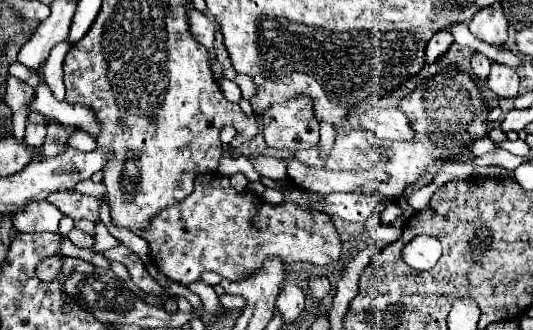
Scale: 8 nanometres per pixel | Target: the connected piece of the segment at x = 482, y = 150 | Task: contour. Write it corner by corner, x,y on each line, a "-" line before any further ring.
486,136
468,145
468,149
470,149
471,154
480,156
488,152
496,151
498,147
489,137

